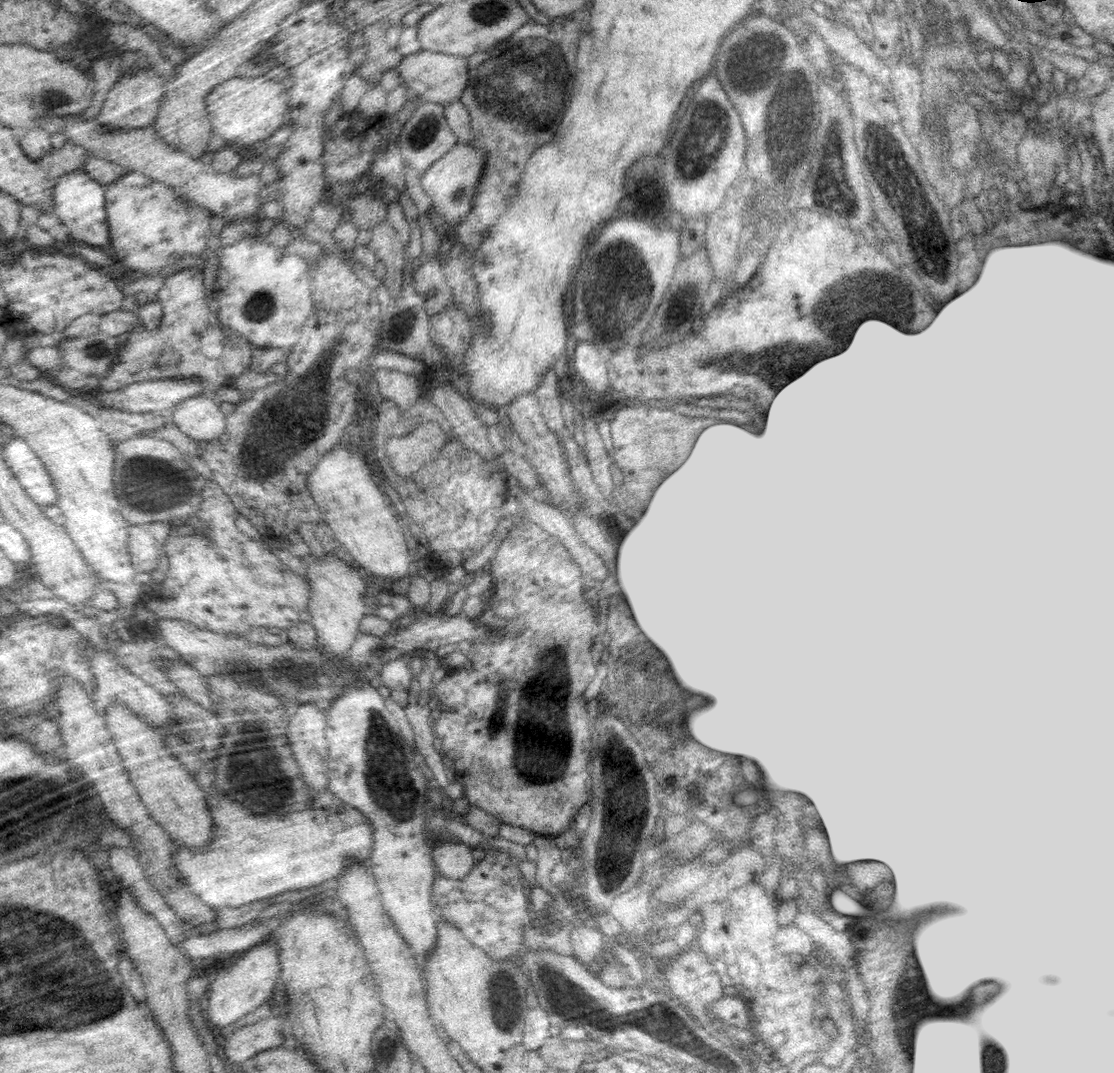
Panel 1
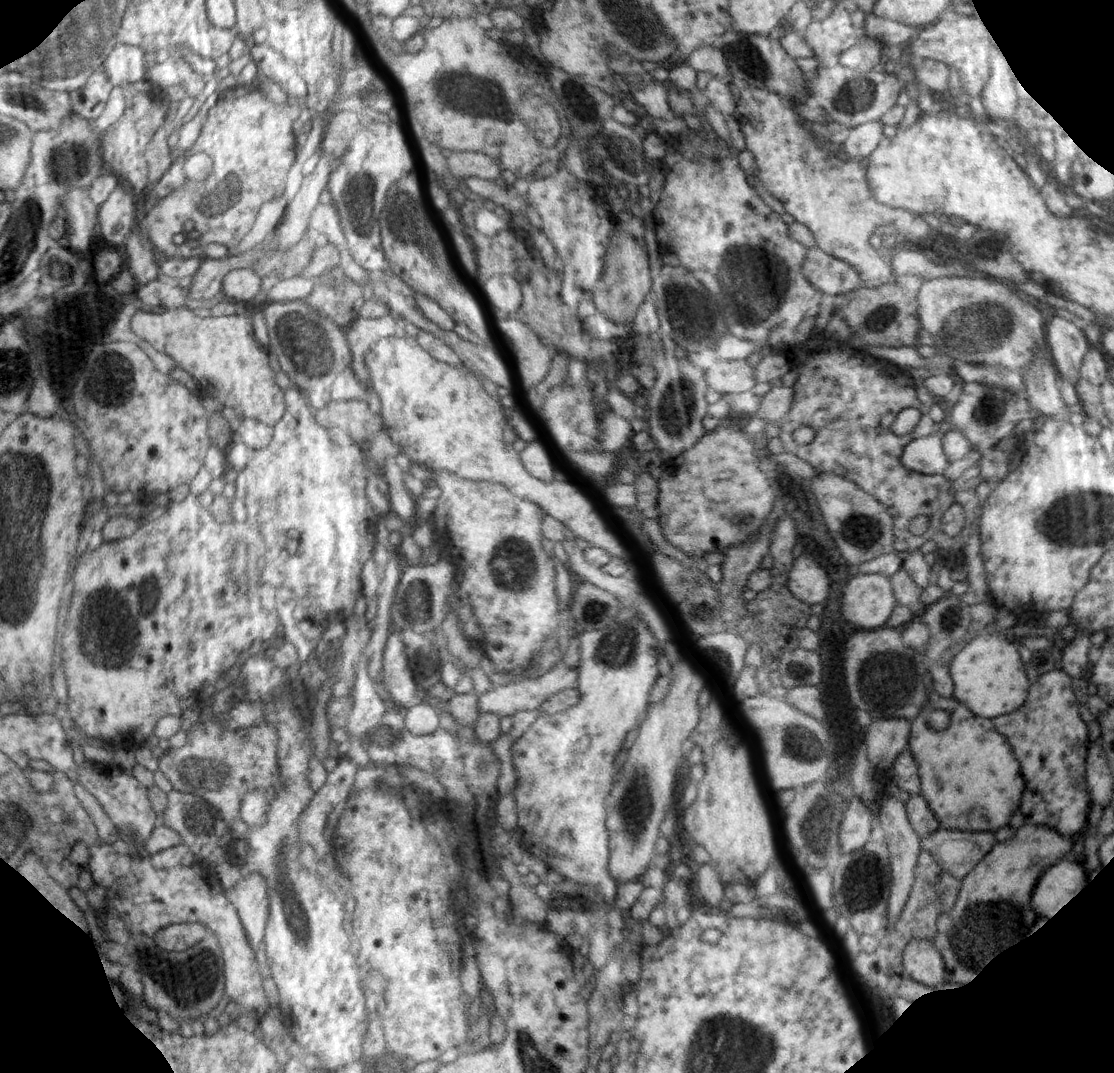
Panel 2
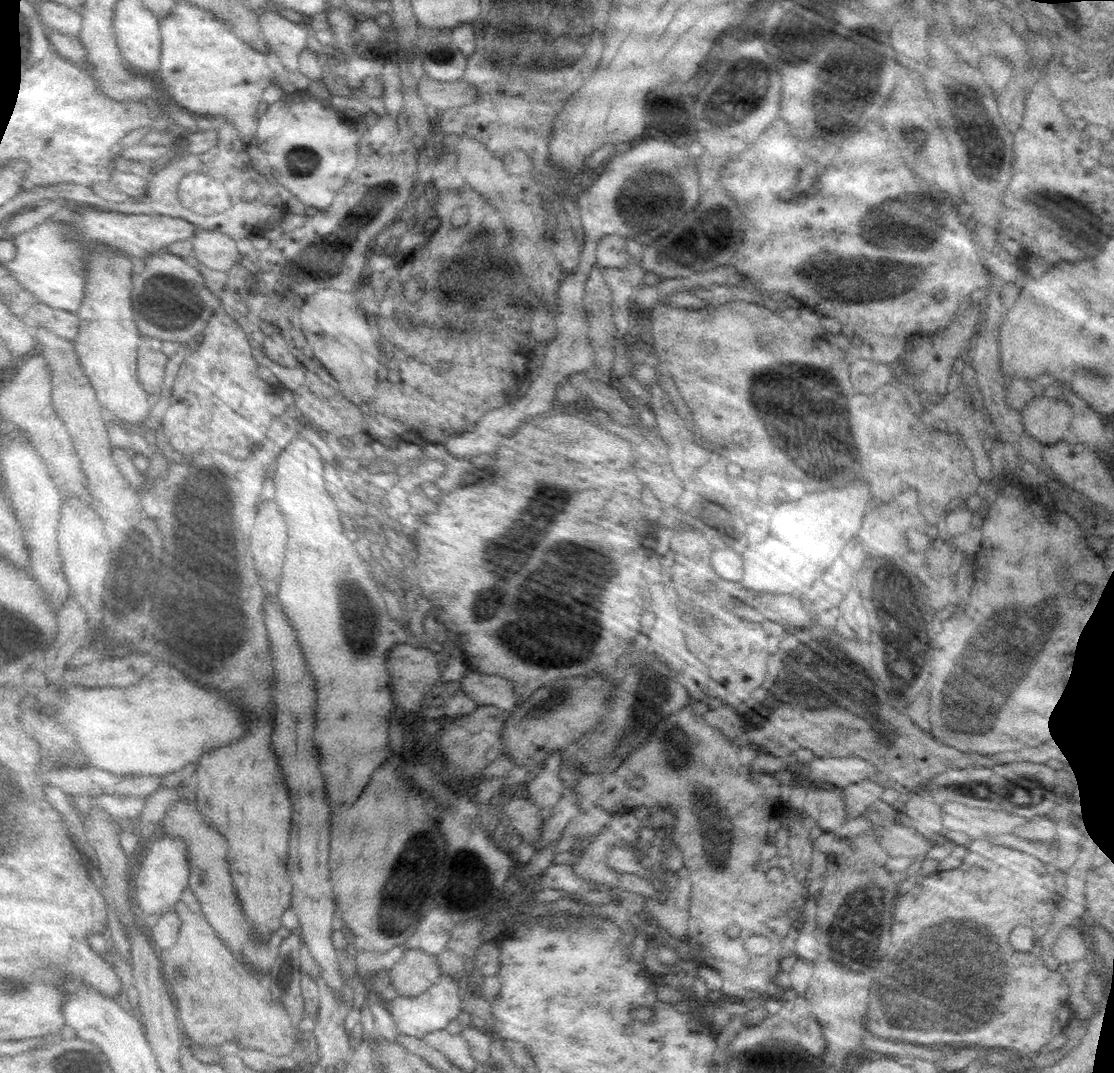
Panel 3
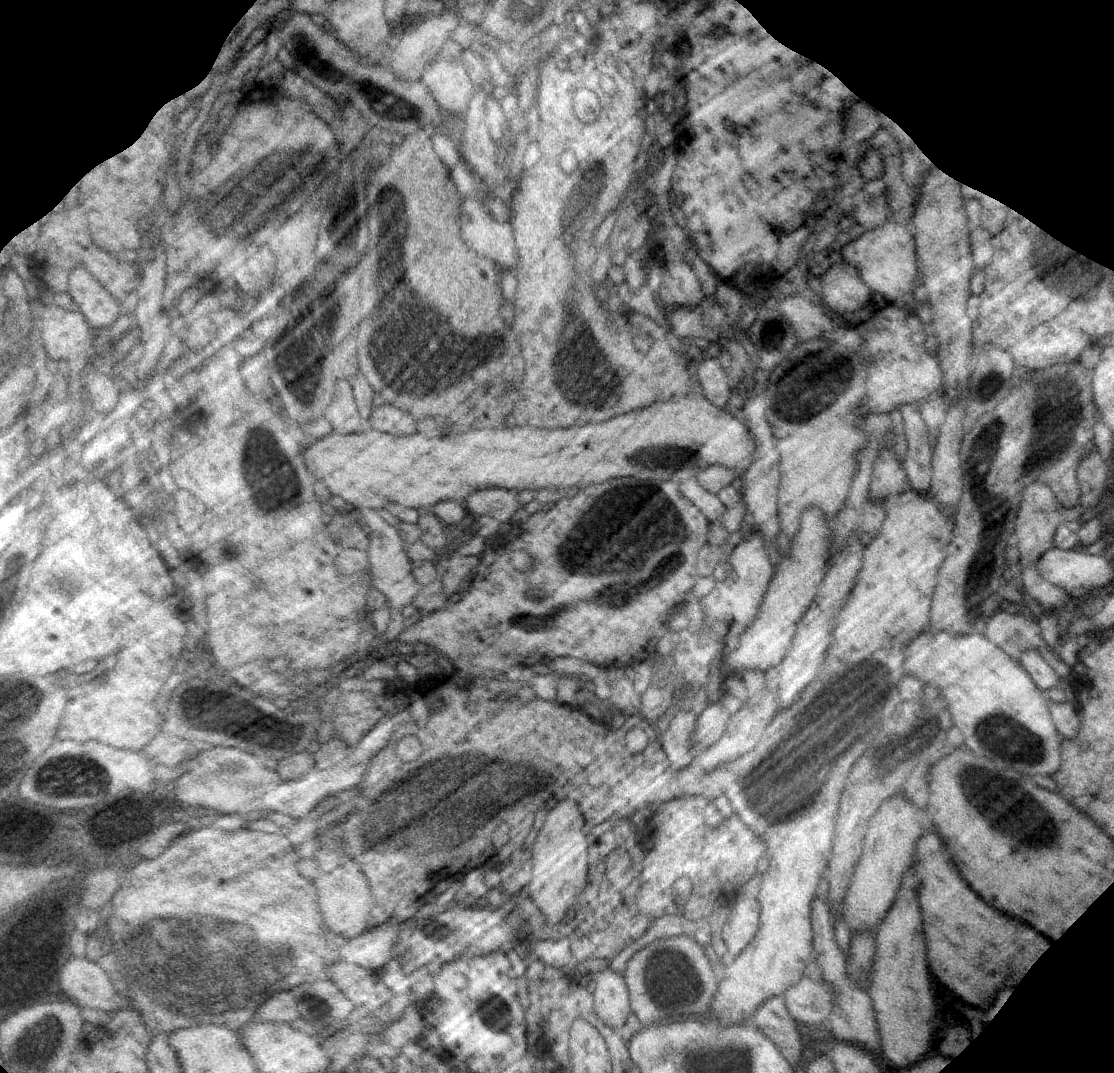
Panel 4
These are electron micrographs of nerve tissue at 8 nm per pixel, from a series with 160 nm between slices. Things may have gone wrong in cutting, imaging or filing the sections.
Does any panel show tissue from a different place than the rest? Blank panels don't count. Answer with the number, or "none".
2

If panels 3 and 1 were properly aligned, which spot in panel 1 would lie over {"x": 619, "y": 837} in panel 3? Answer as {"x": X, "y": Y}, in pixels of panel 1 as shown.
{"x": 652, "y": 946}

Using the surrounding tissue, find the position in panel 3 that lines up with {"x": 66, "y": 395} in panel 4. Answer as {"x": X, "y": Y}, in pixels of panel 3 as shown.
{"x": 1016, "y": 360}

